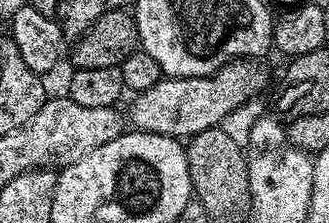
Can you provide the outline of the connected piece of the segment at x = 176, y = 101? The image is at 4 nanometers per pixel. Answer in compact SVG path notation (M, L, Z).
M256 59L232 61L209 77L168 77L135 94L126 117L133 130L163 137L187 139L207 129L220 127L239 105L255 98L268 81L268 73Z

